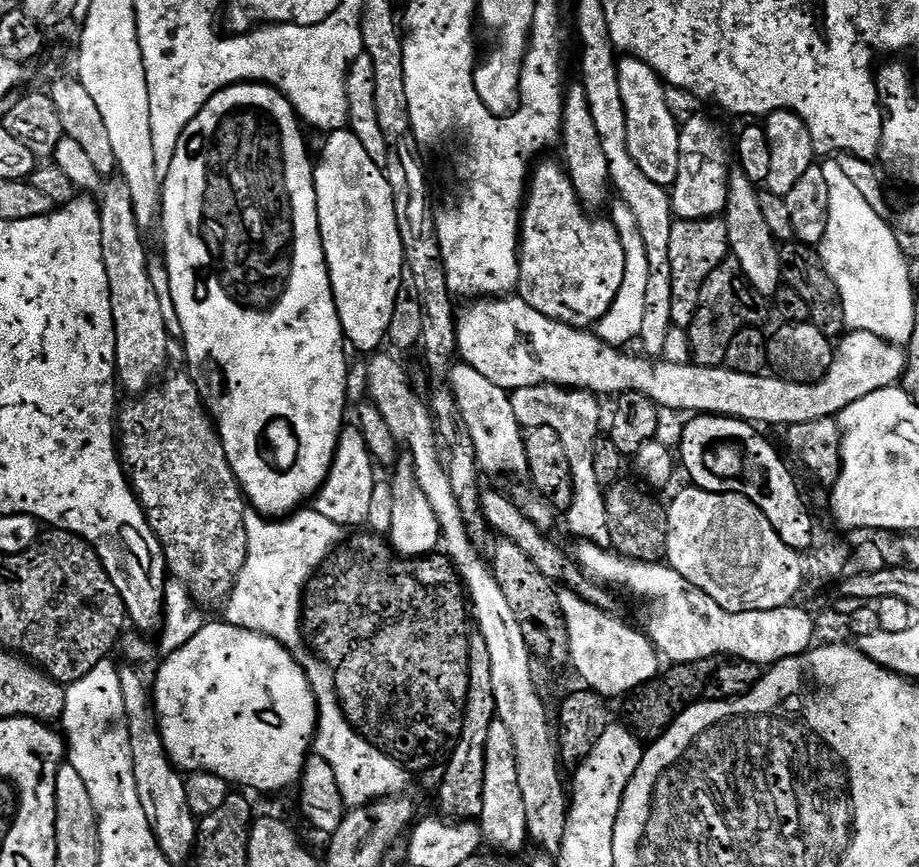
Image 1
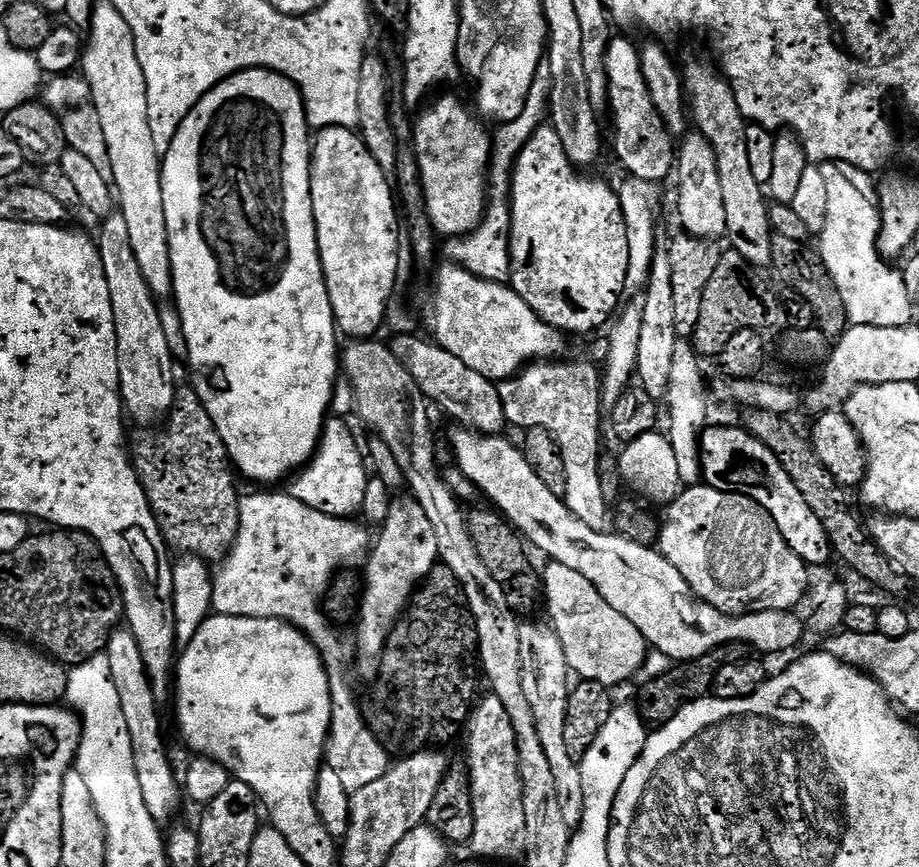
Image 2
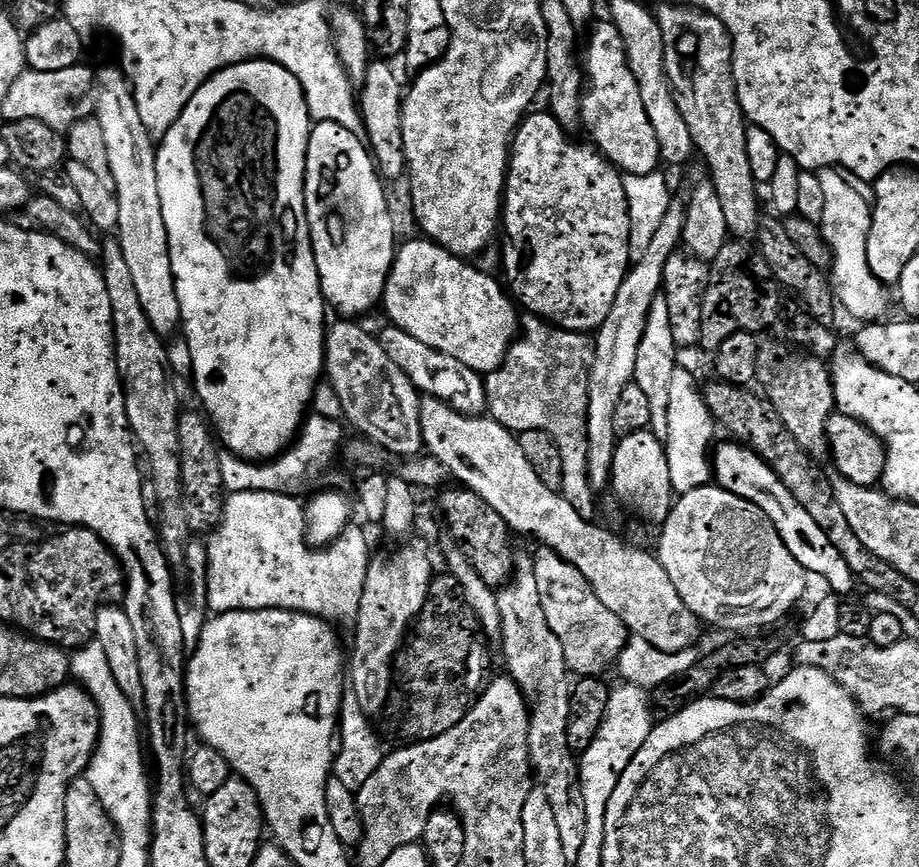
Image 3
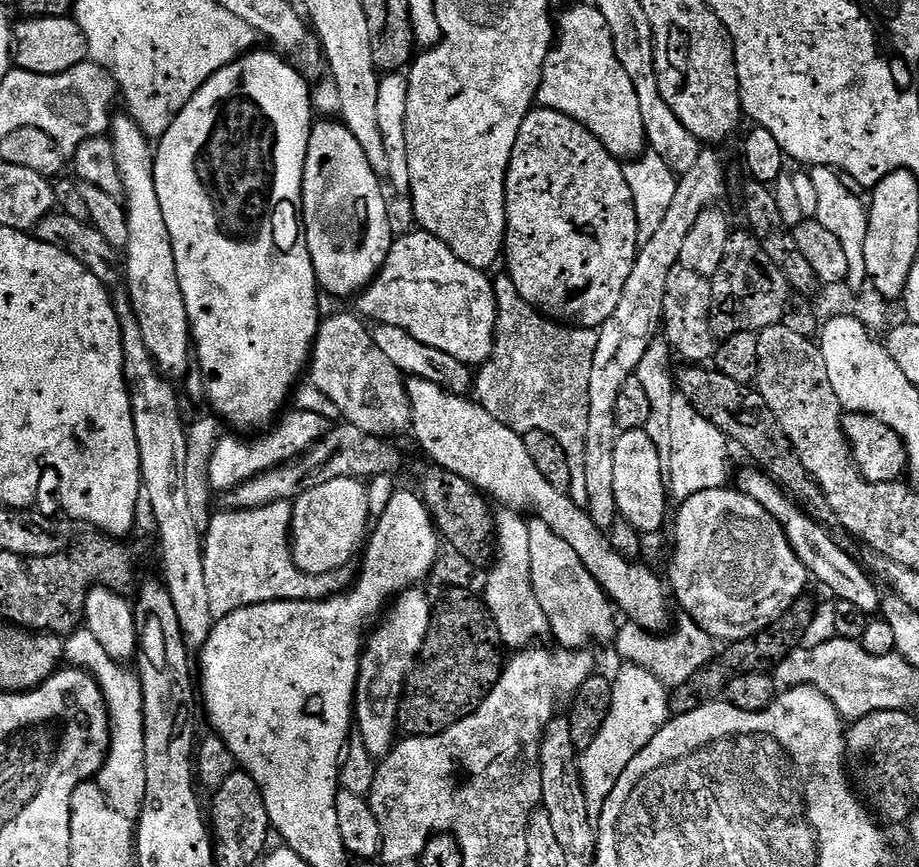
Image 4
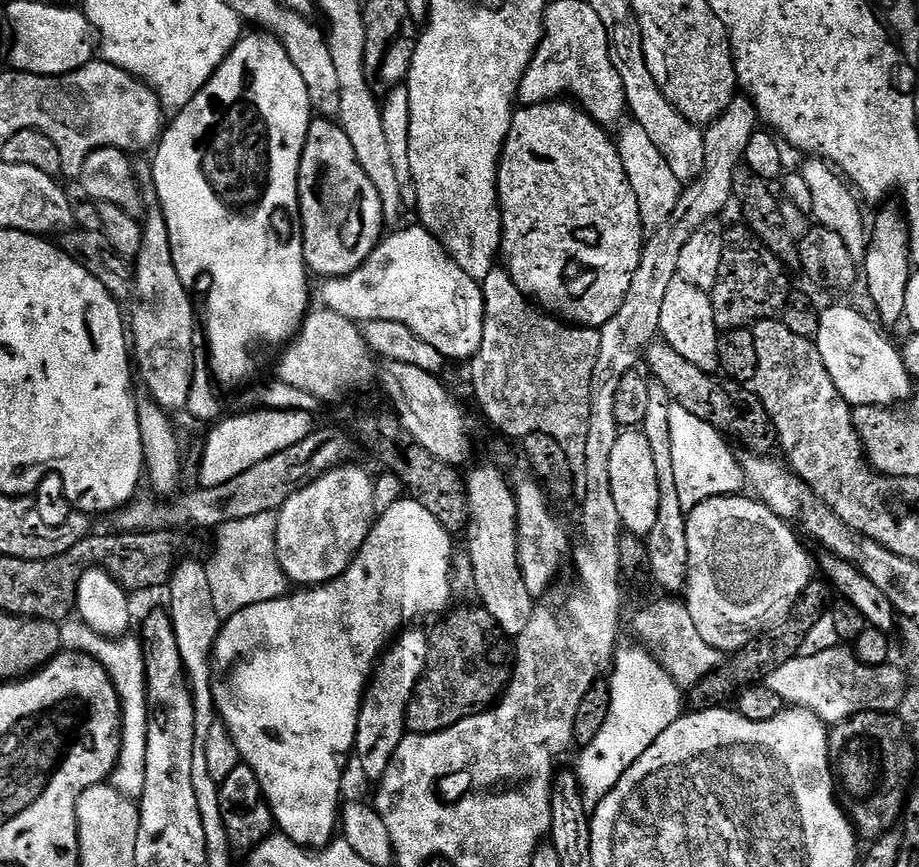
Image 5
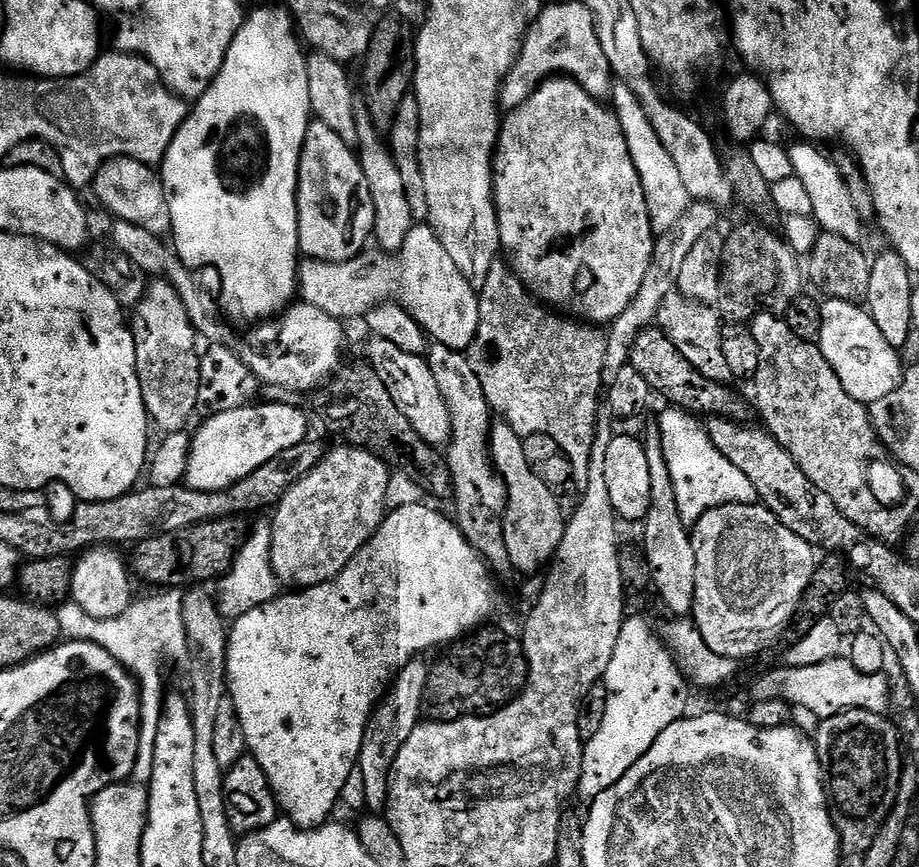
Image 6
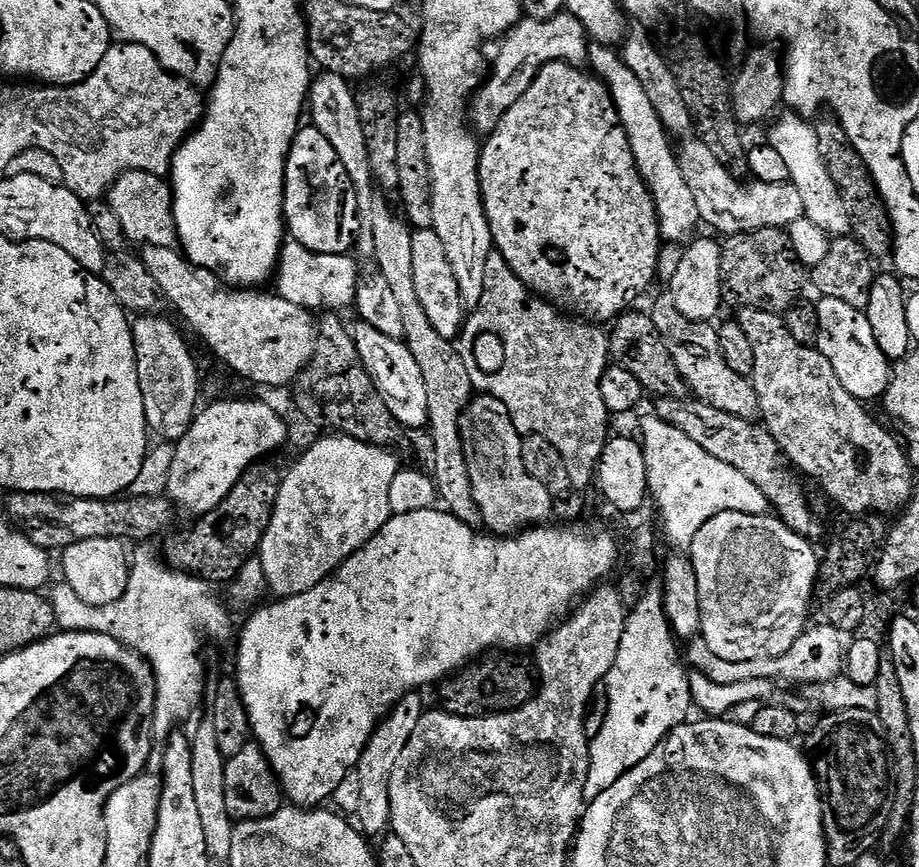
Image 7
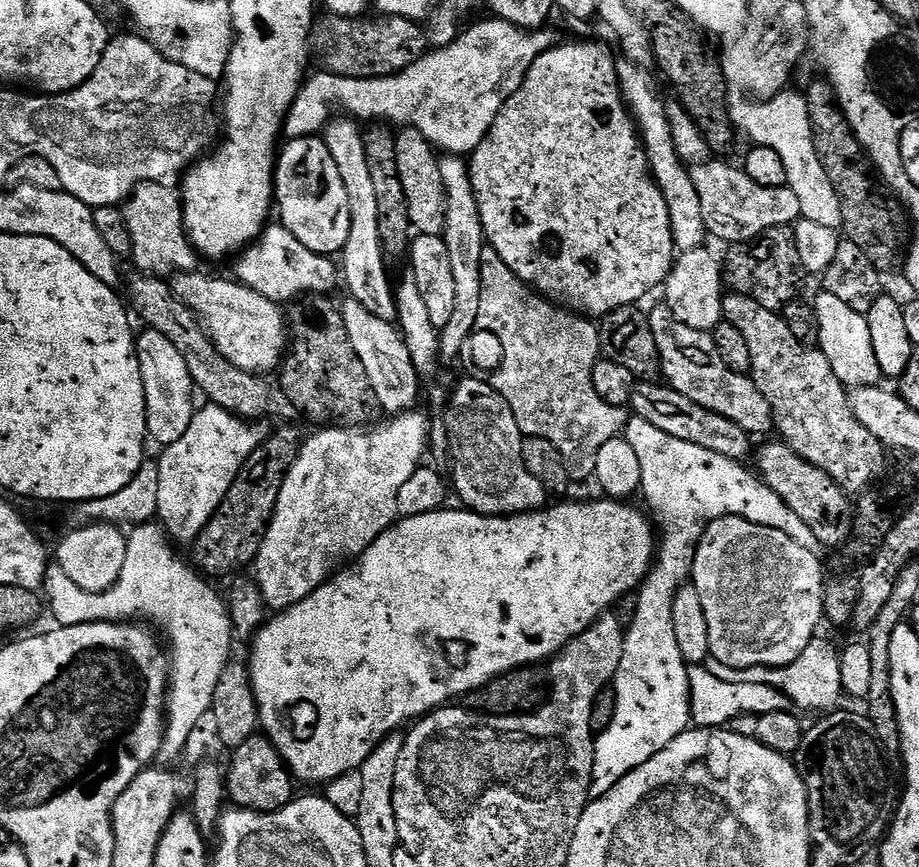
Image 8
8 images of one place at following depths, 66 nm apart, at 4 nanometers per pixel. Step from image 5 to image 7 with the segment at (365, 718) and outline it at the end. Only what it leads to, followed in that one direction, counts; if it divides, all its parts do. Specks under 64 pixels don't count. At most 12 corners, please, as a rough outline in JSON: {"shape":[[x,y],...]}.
{"shape":[[403,696],[356,763],[365,837],[389,831],[390,774],[426,705]]}

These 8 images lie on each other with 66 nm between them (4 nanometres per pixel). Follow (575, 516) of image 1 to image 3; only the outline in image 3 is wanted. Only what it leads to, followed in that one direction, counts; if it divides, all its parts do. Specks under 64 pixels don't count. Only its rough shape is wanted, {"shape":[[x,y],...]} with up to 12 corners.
{"shape":[[529,315],[487,373],[491,419],[542,430],[562,454],[562,495],[598,512],[588,480],[596,350]]}

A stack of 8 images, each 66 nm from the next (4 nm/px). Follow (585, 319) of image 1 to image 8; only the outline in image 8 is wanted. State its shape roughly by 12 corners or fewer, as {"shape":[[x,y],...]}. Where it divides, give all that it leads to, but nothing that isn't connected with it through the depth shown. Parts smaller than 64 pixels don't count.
{"shape":[[557,43],[471,153],[486,244],[585,318],[678,249],[604,44]]}

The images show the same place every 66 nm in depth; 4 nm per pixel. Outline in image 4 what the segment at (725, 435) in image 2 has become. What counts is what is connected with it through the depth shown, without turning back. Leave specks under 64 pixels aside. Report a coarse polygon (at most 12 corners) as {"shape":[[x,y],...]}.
{"shape":[[767,472],[735,487],[782,525],[817,585],[879,613],[877,581]]}

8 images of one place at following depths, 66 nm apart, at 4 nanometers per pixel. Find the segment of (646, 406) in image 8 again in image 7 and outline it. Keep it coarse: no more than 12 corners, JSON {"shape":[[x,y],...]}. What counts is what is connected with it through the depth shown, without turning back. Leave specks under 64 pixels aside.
{"shape":[[695,398],[655,415],[746,474],[805,538],[820,524],[801,477],[764,425]]}

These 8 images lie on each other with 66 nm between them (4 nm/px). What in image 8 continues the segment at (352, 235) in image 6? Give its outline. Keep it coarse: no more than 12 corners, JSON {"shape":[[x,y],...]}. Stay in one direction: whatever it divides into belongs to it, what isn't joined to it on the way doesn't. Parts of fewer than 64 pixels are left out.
{"shape":[[319,135],[288,140],[274,204],[306,250],[350,238],[350,198]]}

